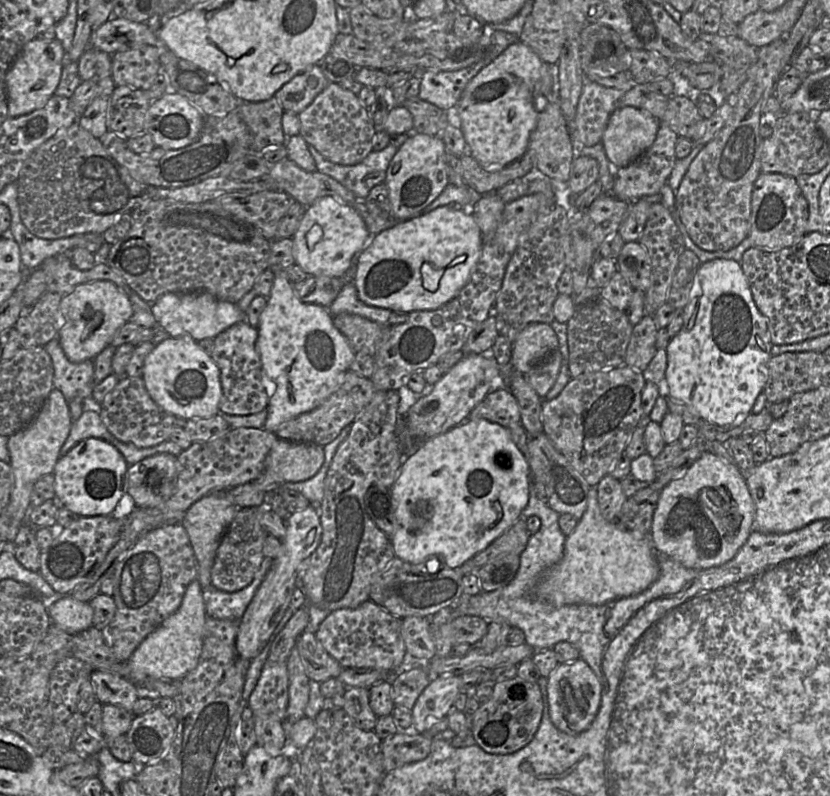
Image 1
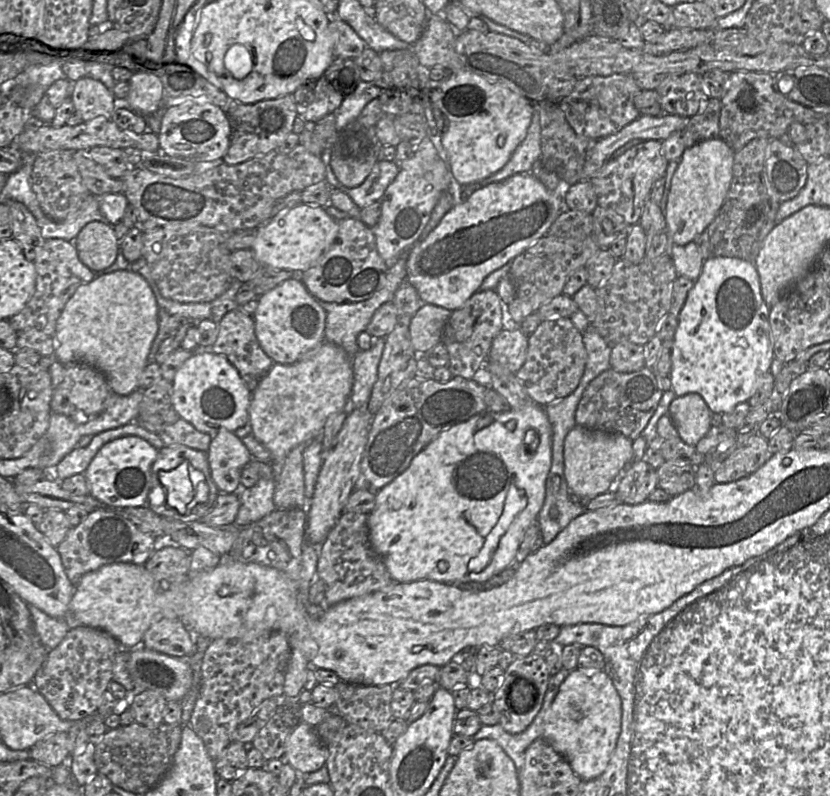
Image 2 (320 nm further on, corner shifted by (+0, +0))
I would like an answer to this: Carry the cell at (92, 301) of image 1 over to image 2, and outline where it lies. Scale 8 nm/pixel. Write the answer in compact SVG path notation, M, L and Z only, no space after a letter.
M126 269L95 277L91 282L81 285L62 310L56 324L54 356L56 360L64 366L81 363L96 368L105 375L106 380L114 393L117 395L128 395L138 388L138 378L144 368L148 365L148 355L159 328L158 311L159 306L153 290L146 279L140 274Z

